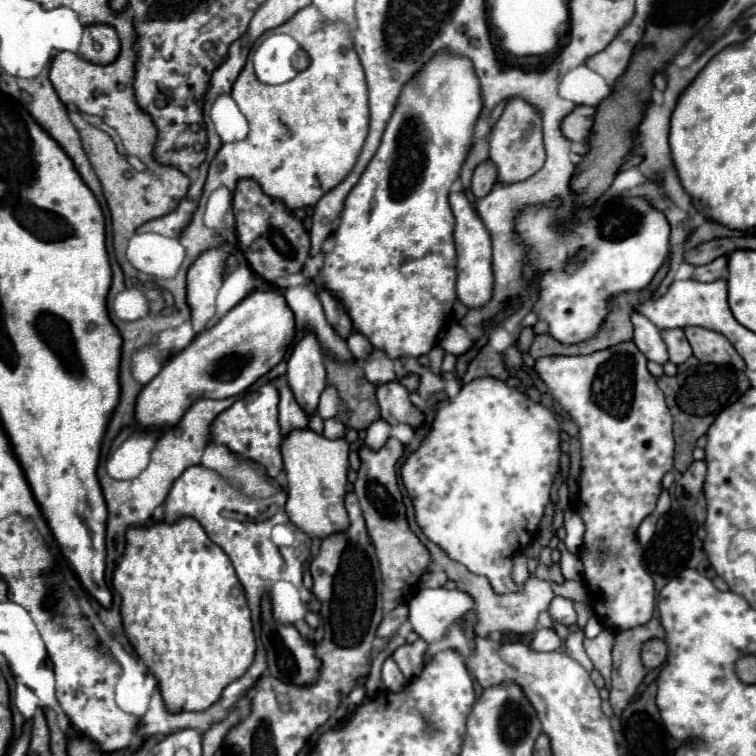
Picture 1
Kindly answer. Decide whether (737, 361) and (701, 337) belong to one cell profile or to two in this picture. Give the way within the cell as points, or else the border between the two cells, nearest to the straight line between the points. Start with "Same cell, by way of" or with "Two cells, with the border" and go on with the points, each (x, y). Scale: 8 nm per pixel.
Same cell, by way of (733, 355)

